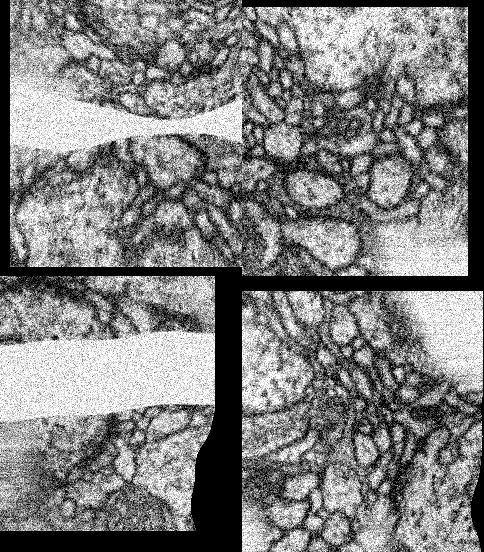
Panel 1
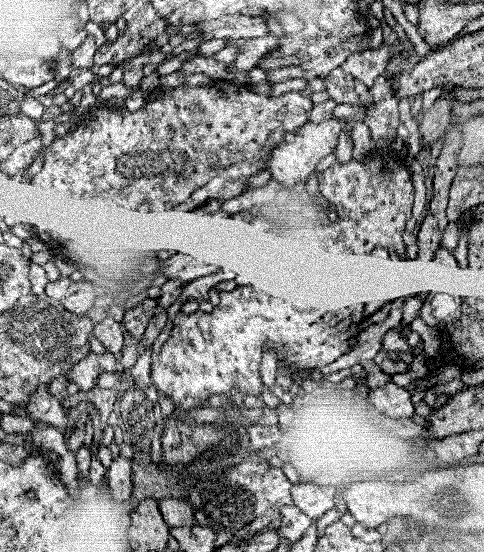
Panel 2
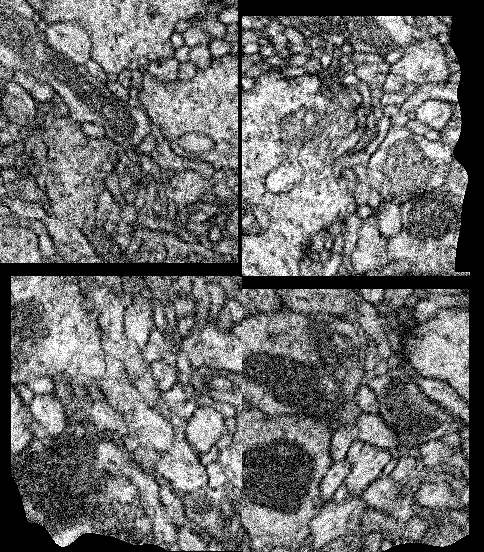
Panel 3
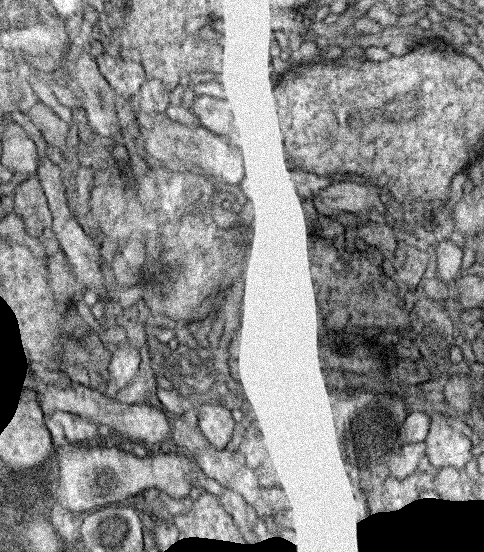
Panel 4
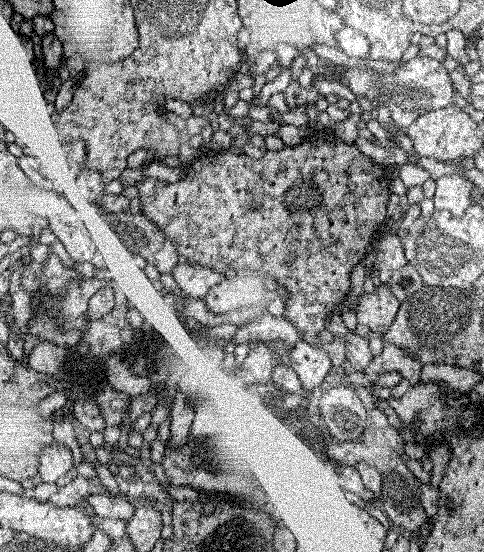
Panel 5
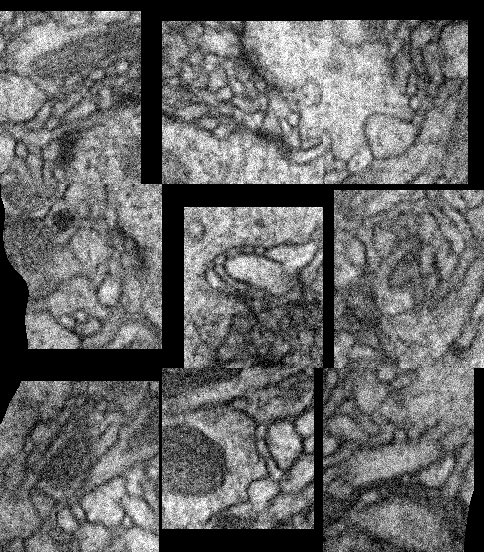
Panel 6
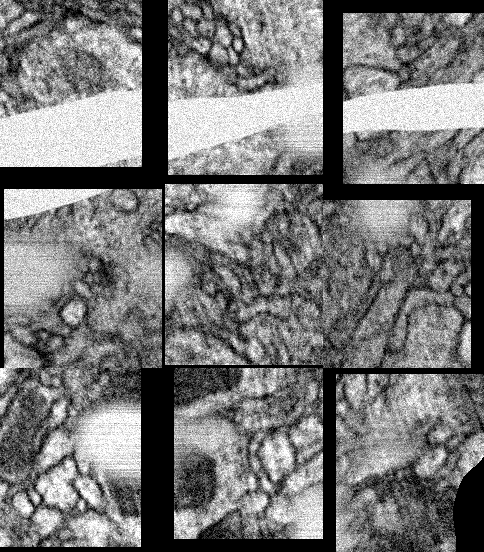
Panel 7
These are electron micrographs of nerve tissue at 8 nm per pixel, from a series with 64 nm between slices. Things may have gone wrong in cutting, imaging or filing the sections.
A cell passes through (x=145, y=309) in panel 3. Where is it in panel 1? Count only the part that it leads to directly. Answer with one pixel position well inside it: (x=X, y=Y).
(x=282, y=143)

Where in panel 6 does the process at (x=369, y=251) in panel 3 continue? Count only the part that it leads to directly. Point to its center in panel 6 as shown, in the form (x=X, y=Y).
(x=90, y=249)

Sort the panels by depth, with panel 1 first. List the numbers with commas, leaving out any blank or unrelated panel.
1, 2, 4, 5, 6, 7, 3

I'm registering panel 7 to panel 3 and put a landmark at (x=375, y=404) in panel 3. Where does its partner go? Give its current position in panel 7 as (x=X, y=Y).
(x=51, y=418)

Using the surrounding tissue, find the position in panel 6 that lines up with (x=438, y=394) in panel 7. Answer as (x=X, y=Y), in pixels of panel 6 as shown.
(x=453, y=399)

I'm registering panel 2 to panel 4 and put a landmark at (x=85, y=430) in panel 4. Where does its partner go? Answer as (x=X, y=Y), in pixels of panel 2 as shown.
(x=453, y=452)

